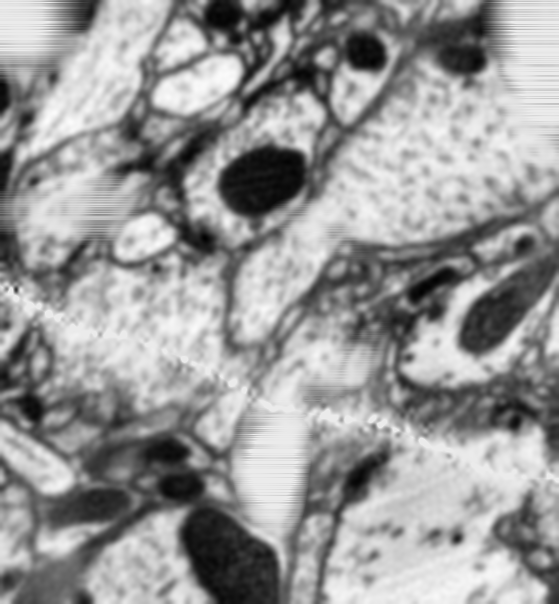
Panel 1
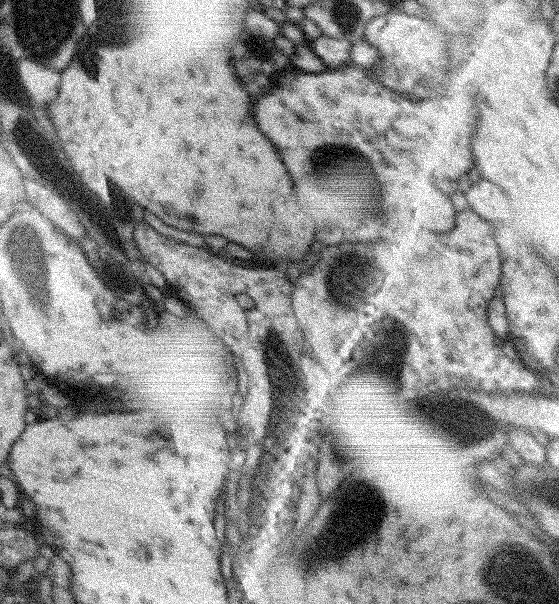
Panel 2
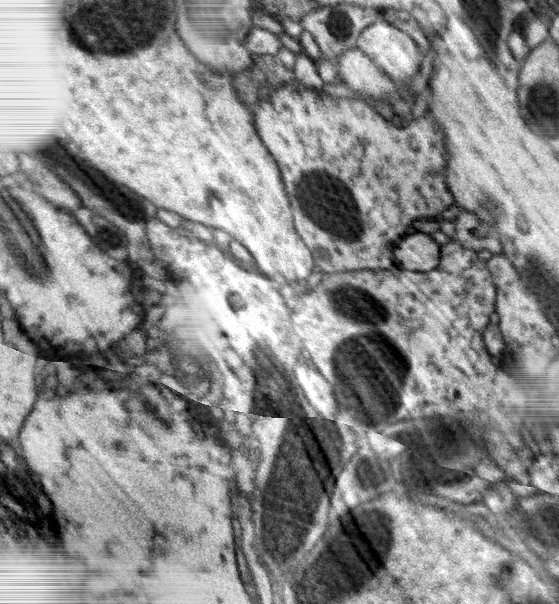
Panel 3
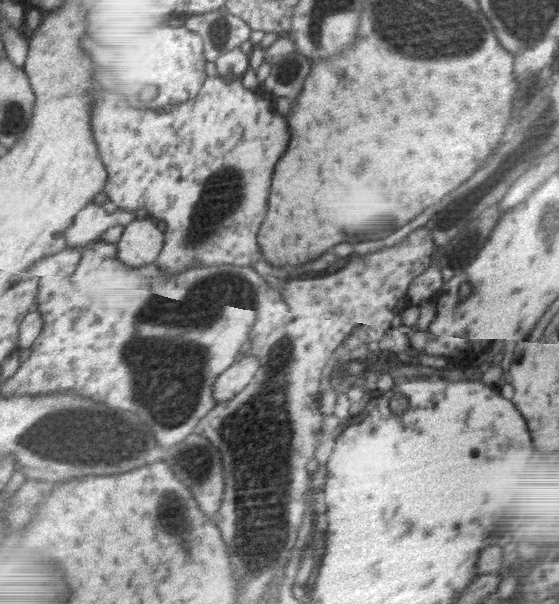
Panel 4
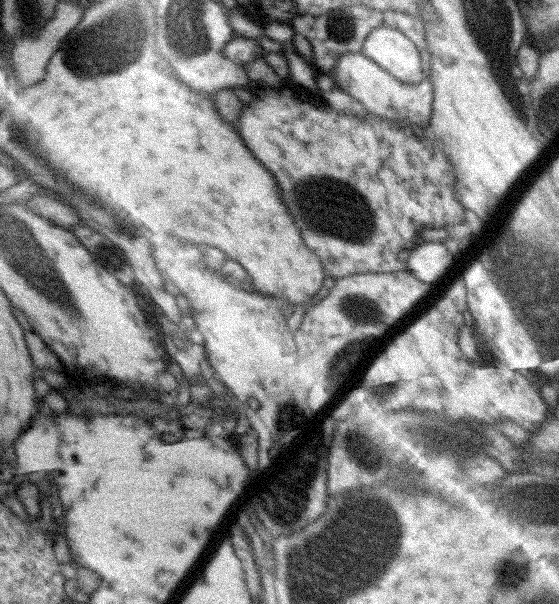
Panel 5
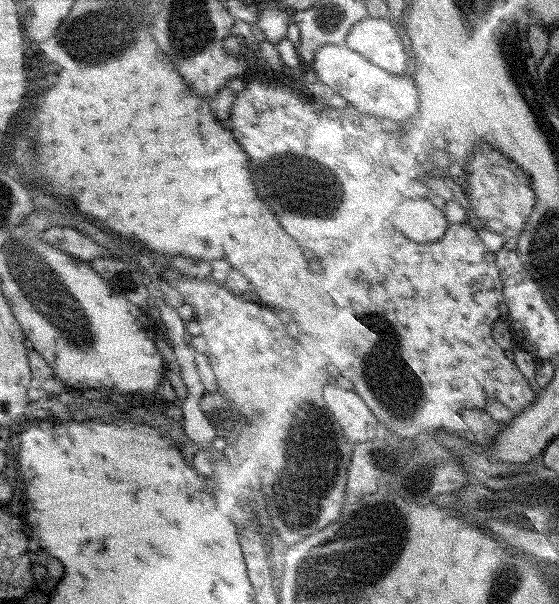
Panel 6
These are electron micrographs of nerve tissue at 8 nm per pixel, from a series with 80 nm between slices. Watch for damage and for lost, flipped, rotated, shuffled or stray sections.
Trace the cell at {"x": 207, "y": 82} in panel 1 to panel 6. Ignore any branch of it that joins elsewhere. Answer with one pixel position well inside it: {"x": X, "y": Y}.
{"x": 368, "y": 89}

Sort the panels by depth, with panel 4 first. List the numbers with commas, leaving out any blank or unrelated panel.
4, 2, 3, 5, 6, 1

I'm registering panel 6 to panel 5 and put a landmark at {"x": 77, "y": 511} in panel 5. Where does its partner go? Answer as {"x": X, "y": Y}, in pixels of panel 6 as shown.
{"x": 48, "y": 506}

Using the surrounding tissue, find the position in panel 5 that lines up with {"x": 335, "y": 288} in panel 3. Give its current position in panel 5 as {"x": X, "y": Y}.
{"x": 342, "y": 293}

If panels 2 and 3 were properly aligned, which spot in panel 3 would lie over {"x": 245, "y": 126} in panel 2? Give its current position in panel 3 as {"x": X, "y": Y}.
{"x": 257, "y": 140}

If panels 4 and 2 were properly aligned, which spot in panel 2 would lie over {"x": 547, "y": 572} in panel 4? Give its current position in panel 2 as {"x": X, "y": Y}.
{"x": 12, "y": 588}

